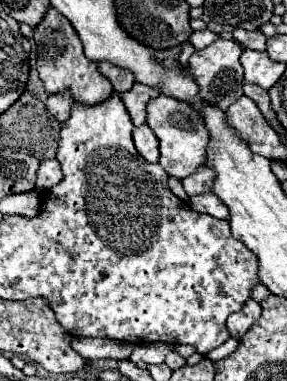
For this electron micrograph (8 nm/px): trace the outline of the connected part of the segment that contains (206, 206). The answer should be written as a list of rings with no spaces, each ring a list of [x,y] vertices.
[[[208,193],[208,195],[196,195],[196,199],[188,197],[186,203],[190,205],[190,209],[206,213],[206,215],[212,215],[216,219],[230,219],[230,211],[224,205],[224,201],[218,199],[216,195],[212,195],[212,193]]]

